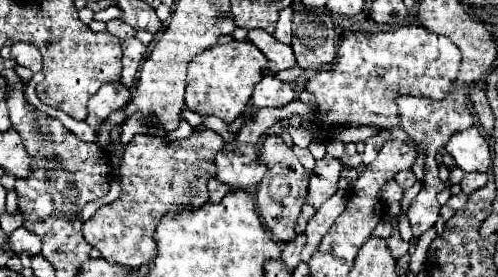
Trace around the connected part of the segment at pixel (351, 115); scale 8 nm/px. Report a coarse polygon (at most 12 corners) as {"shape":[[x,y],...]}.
{"shape":[[410,23],[348,33],[306,81],[318,137],[400,127],[444,99],[460,51]]}

